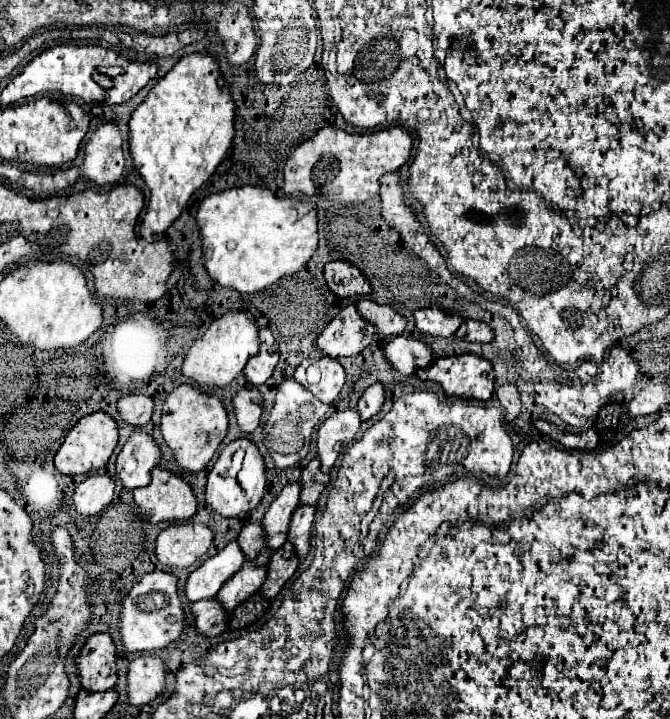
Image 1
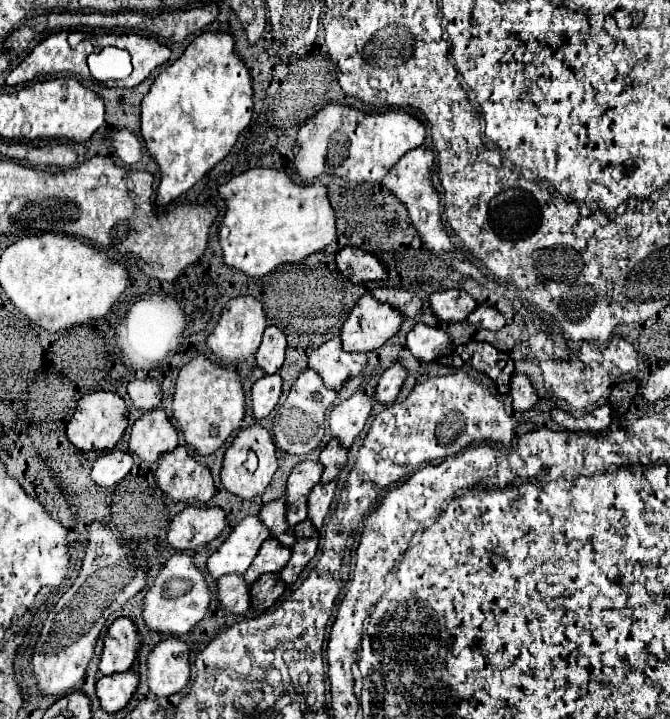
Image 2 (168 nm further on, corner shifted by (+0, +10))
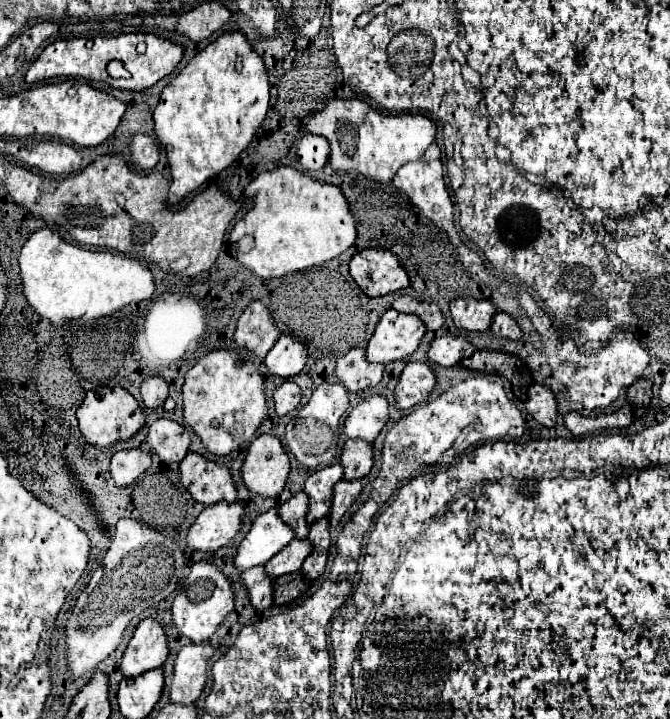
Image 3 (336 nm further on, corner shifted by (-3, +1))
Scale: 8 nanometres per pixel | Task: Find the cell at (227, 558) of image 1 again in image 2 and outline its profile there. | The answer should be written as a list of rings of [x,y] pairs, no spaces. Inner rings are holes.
[[[246,516],[236,524],[222,546],[208,556],[208,574],[218,580],[226,574],[242,574],[252,564],[260,544],[270,536],[268,528],[258,520],[258,516]]]

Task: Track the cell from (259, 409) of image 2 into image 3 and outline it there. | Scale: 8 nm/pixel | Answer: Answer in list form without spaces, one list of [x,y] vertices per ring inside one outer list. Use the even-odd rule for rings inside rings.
[[[287,381],[283,385],[279,385],[273,393],[275,397],[275,409],[277,409],[277,415],[287,415],[291,413],[299,403],[301,403],[301,389],[297,387],[297,383],[293,381]]]

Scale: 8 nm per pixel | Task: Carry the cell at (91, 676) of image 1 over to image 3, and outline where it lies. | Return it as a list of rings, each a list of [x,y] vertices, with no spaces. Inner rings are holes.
[[[143,619],[127,645],[121,671],[125,677],[137,677],[145,671],[161,667],[167,661],[167,655],[169,645],[163,625],[157,619]]]

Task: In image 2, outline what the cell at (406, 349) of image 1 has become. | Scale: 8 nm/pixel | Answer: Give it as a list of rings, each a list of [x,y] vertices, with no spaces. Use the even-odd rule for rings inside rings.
[[[416,324],[408,332],[406,346],[422,362],[432,362],[436,358],[448,356],[454,350],[454,344],[446,332],[426,324]]]

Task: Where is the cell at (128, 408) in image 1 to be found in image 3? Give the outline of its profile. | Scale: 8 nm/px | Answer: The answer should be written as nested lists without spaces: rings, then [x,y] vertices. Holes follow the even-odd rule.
[[[149,375],[141,383],[141,399],[143,399],[145,407],[157,409],[157,407],[161,407],[165,403],[167,397],[169,397],[169,387],[167,387],[167,383],[161,377]]]

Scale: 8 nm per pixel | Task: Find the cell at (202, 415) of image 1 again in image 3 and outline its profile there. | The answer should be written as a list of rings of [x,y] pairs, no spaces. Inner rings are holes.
[[[215,349],[209,355],[201,357],[185,375],[183,383],[183,409],[187,425],[201,437],[205,447],[213,455],[229,455],[241,443],[249,441],[259,425],[267,419],[267,399],[265,399],[265,385],[263,377],[259,375],[257,367],[251,361],[239,357],[237,351],[231,349]]]

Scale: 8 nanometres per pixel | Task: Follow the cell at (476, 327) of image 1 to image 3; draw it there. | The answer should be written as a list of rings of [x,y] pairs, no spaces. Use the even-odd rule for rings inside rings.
[[[497,313],[495,315],[491,331],[495,335],[499,335],[499,337],[505,337],[505,339],[521,339],[523,337],[517,321],[511,315],[507,315],[507,313]]]

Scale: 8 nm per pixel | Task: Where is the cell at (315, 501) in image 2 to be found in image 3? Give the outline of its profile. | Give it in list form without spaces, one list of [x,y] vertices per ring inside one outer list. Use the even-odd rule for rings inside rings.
[[[363,477],[359,481],[339,481],[335,485],[335,493],[333,493],[333,507],[331,507],[331,527],[337,527],[341,517],[349,511],[349,507],[353,505],[353,501],[359,497],[359,493],[363,491],[365,483],[369,479]]]

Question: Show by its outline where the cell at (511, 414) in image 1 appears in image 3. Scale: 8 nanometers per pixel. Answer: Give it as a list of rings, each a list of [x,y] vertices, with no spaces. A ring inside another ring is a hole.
[[[533,385],[529,389],[529,399],[525,403],[527,413],[545,427],[555,427],[557,423],[557,399],[549,387]]]

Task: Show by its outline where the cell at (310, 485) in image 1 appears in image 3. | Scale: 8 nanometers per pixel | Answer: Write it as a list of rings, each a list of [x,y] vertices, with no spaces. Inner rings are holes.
[[[347,439],[343,453],[341,453],[341,465],[345,469],[343,479],[361,479],[365,477],[373,467],[373,443],[367,443],[363,439]]]

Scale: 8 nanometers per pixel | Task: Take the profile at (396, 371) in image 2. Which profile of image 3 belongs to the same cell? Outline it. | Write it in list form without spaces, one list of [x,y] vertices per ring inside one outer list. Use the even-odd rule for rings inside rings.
[[[409,361],[399,377],[399,383],[395,387],[395,399],[399,409],[411,409],[413,405],[427,399],[427,395],[433,391],[437,383],[435,371],[429,363]]]

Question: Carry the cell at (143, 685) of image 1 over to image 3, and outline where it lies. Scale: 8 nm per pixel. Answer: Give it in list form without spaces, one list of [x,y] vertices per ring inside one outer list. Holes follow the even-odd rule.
[[[209,641],[185,645],[175,659],[171,681],[171,703],[195,703],[207,685],[207,673],[215,647]]]

